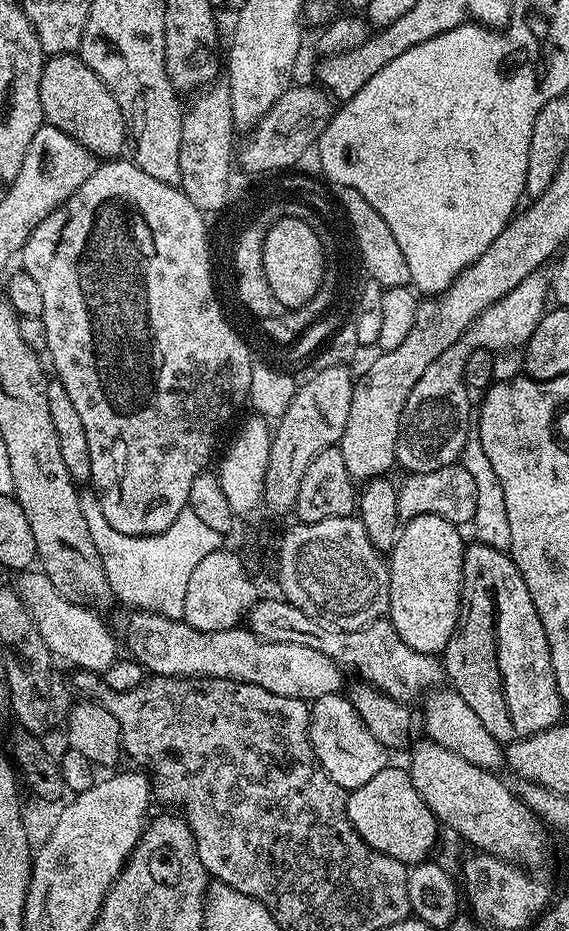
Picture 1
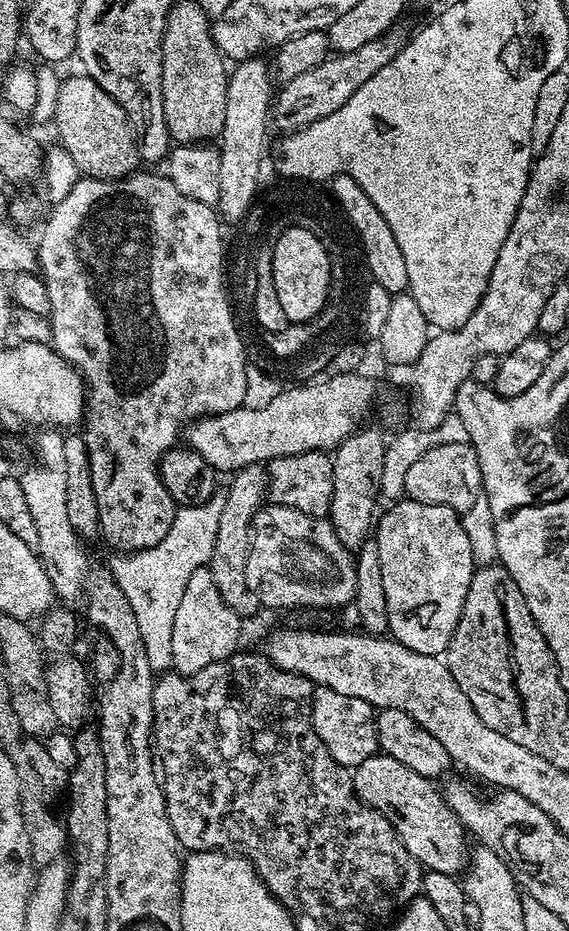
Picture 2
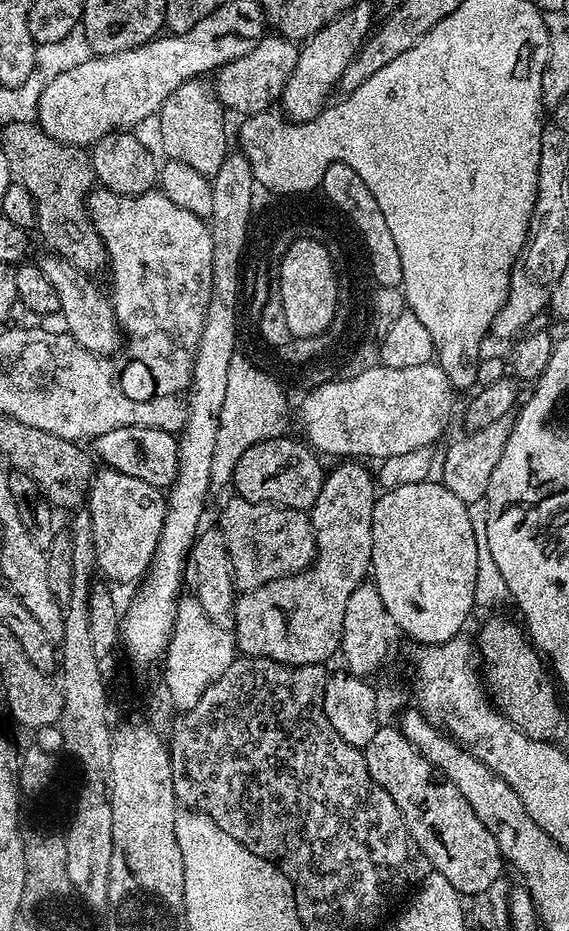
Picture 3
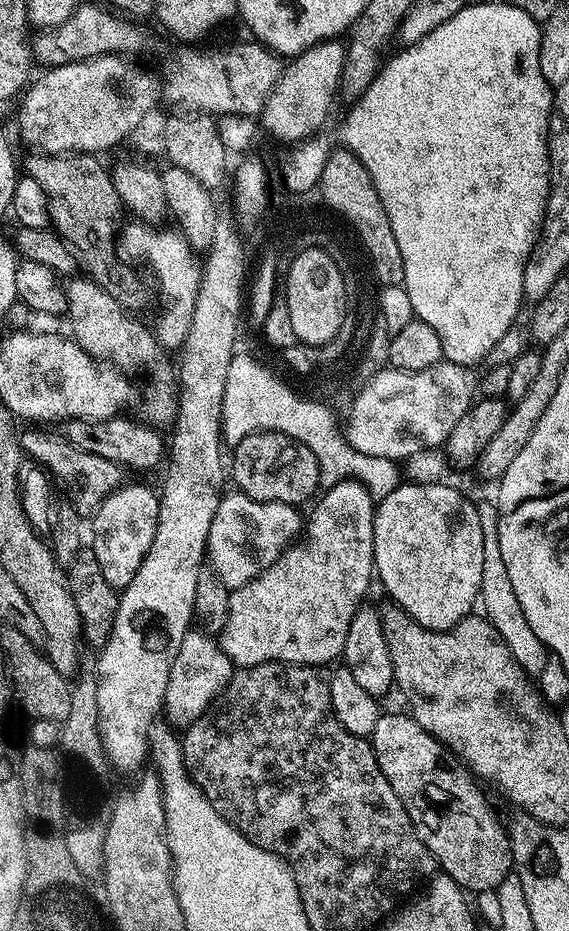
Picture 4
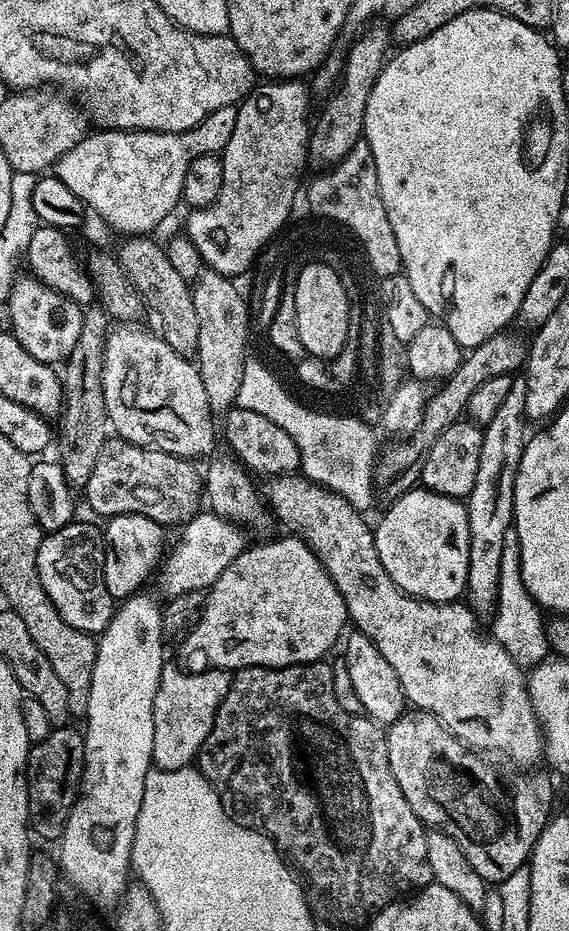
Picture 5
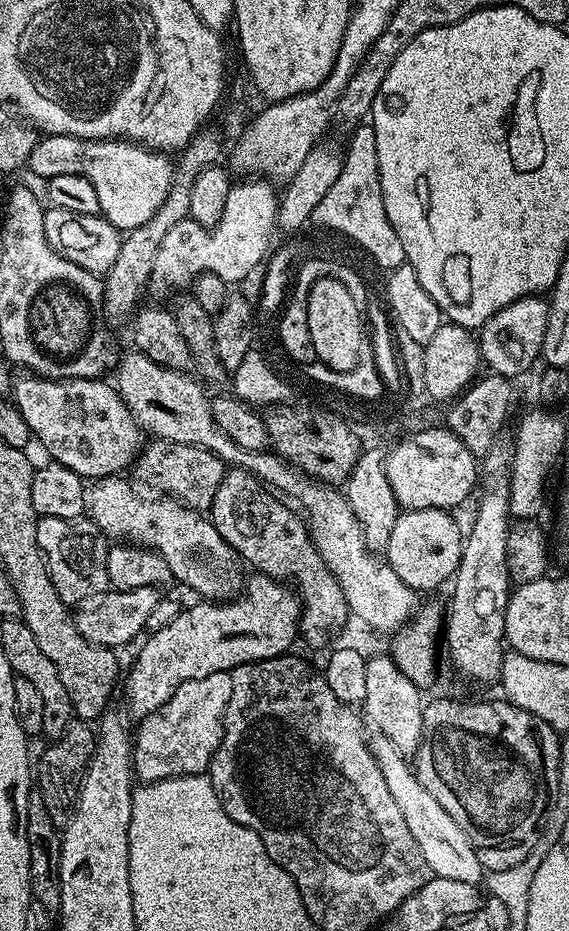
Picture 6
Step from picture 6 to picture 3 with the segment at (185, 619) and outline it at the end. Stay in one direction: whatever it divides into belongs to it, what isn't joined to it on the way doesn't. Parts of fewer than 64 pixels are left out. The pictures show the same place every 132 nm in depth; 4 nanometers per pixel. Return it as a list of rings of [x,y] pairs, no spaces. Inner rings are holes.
[[[340,462],[324,477],[324,485],[316,504],[310,510],[312,533],[316,535],[316,559],[309,568],[291,576],[283,576],[263,584],[252,592],[236,597],[236,626],[234,635],[237,649],[246,656],[261,656],[283,664],[324,664],[340,652],[342,618],[350,594],[365,583],[372,566],[372,519],[378,495],[377,477],[368,473],[360,462]]]

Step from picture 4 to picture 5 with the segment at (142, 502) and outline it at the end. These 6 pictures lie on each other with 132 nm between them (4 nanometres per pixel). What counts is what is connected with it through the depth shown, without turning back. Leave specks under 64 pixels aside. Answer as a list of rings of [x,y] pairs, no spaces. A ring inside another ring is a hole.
[[[122,514],[121,516],[111,517],[107,521],[108,525],[103,525],[102,535],[104,538],[104,581],[106,590],[110,590],[113,601],[123,602],[129,596],[137,595],[136,584],[144,584],[148,580],[148,575],[155,573],[161,565],[162,559],[166,554],[166,544],[164,548],[165,525],[154,522],[154,518],[146,518],[142,514]]]

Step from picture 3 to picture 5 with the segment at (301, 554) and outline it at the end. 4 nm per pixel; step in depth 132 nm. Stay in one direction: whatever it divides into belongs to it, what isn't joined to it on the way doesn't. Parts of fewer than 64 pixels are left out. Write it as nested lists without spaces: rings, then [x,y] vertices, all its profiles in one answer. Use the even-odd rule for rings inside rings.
[[[201,510],[195,516],[185,520],[182,525],[184,533],[176,545],[171,545],[170,551],[163,559],[159,569],[160,592],[164,598],[171,598],[178,594],[186,594],[186,590],[198,590],[204,592],[212,587],[212,583],[238,558],[238,554],[244,551],[246,541],[239,527],[231,520],[222,518],[211,510]]]

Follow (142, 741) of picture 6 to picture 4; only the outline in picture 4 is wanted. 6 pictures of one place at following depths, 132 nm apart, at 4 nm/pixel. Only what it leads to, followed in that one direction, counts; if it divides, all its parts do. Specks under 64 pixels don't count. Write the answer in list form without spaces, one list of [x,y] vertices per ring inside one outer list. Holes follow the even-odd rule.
[[[190,630],[178,646],[170,666],[170,682],[166,682],[163,715],[167,723],[176,730],[188,729],[206,709],[216,703],[220,693],[232,681],[234,665],[219,643],[209,633]]]

